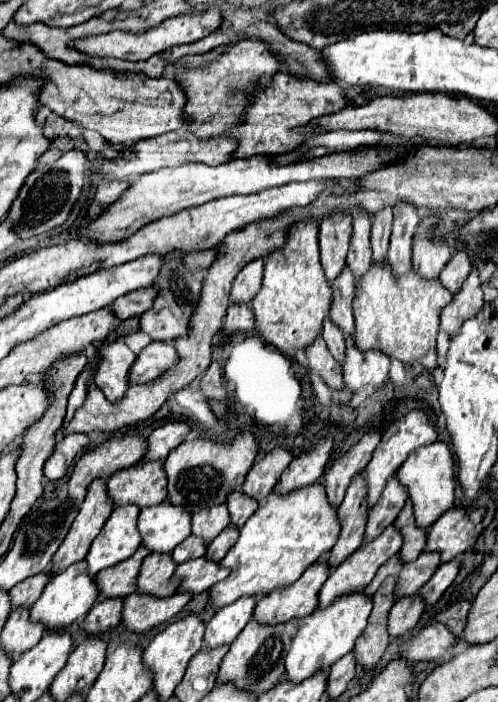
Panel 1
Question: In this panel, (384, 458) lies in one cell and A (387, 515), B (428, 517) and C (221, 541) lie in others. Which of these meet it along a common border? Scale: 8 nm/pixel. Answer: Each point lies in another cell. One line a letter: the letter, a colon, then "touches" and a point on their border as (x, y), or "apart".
A: touches (382, 488)
B: touches (414, 450)
C: apart

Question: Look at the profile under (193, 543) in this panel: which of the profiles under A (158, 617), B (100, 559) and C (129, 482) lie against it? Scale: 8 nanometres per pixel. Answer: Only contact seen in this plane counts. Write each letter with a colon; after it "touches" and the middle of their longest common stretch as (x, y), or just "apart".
A: apart
B: apart
C: apart

